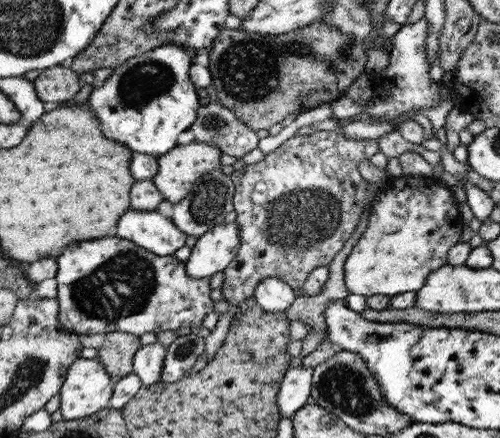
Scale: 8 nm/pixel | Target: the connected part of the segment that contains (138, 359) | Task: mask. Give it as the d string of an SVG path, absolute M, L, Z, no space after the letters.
M159 341L141 345L136 350L133 361L133 372L138 375L143 386L154 385L160 381L160 373L164 369L167 348Z

